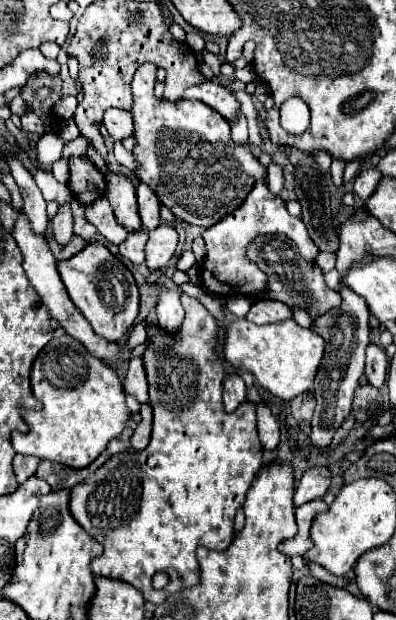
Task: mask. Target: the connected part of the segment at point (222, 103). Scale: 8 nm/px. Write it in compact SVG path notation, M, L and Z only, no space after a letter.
M208 80L204 84L198 84L198 86L190 86L184 92L184 98L200 100L200 102L208 104L218 114L222 114L222 118L226 118L230 122L230 126L234 126L236 118L242 114L240 102L236 100L236 96L230 90L226 90L224 86L220 86L220 84L212 82L212 80Z

